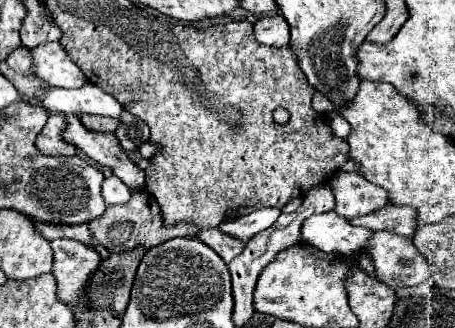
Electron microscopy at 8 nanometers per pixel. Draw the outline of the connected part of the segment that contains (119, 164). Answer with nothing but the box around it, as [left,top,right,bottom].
[64,115,148,191]

